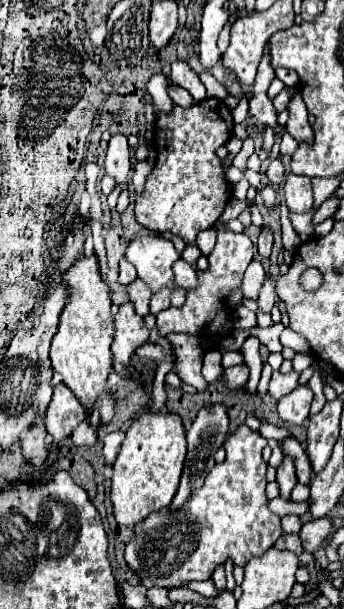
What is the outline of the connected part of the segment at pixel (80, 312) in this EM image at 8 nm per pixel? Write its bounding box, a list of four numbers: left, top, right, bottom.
[51,253,115,423]

